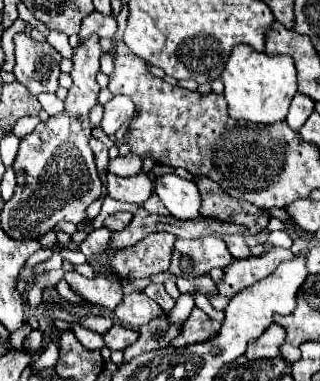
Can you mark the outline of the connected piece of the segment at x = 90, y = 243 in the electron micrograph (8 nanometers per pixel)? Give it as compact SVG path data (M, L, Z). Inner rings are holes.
M99 227L99 229L93 229L93 231L89 231L89 235L87 235L87 239L83 241L80 245L74 244L72 241L67 243L67 245L59 245L57 241L50 248L54 251L59 248L78 250L81 249L85 255L87 255L87 261L89 263L93 263L93 253L101 253L101 251L105 251L107 249L107 245L109 245L109 241L111 241L111 231L107 231L105 227Z

